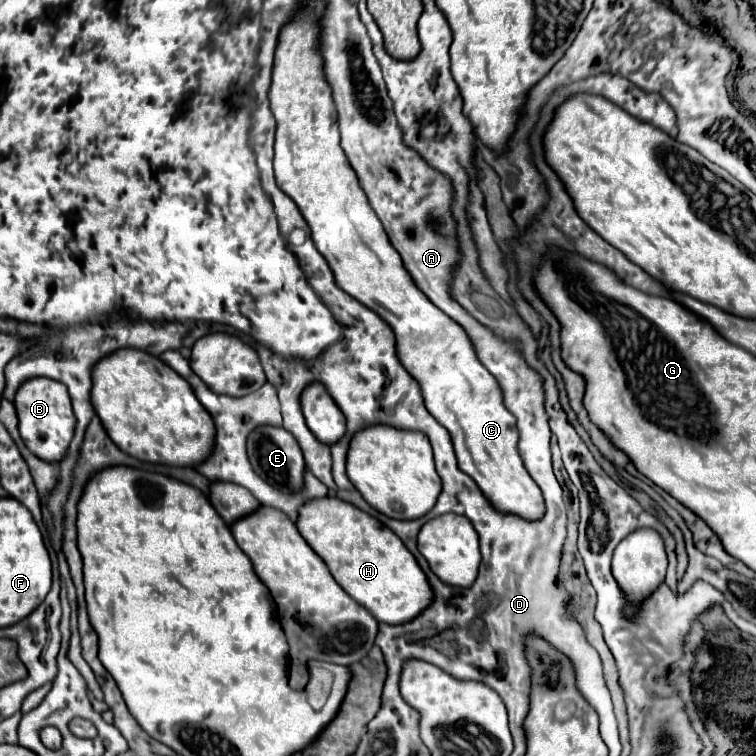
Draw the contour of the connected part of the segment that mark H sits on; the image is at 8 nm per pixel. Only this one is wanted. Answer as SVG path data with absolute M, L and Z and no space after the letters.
M336 496L314 498L298 510L296 528L308 546L324 560L334 580L360 606L386 624L404 624L430 606L434 594L414 556L400 538L374 516Z

